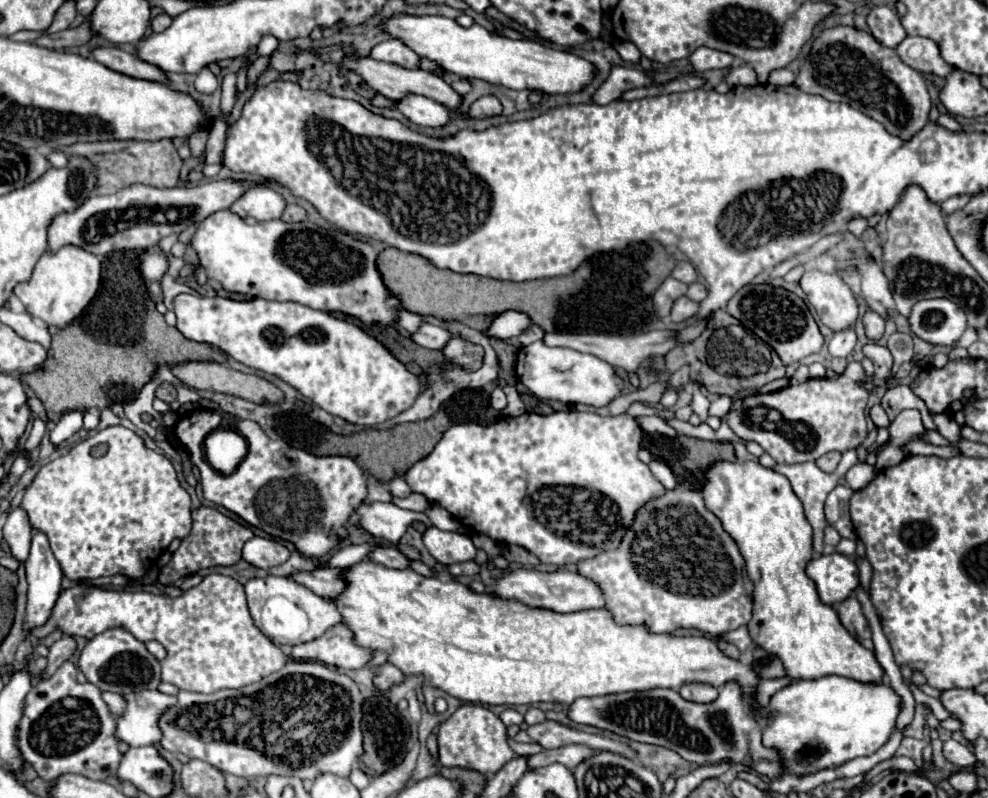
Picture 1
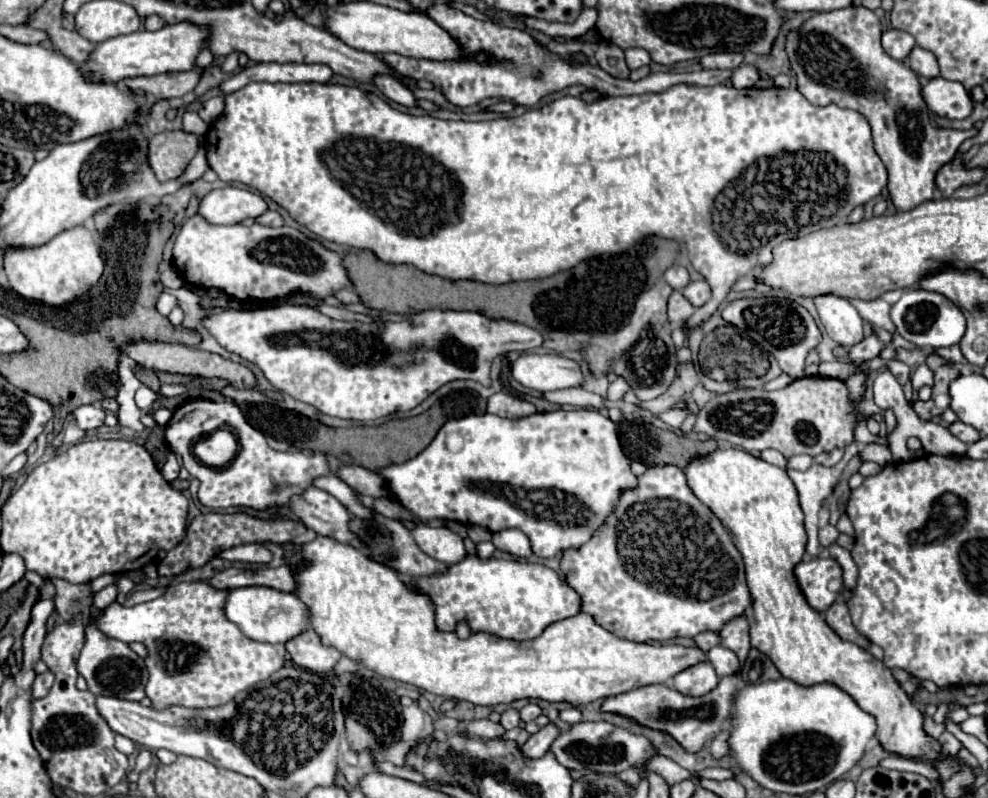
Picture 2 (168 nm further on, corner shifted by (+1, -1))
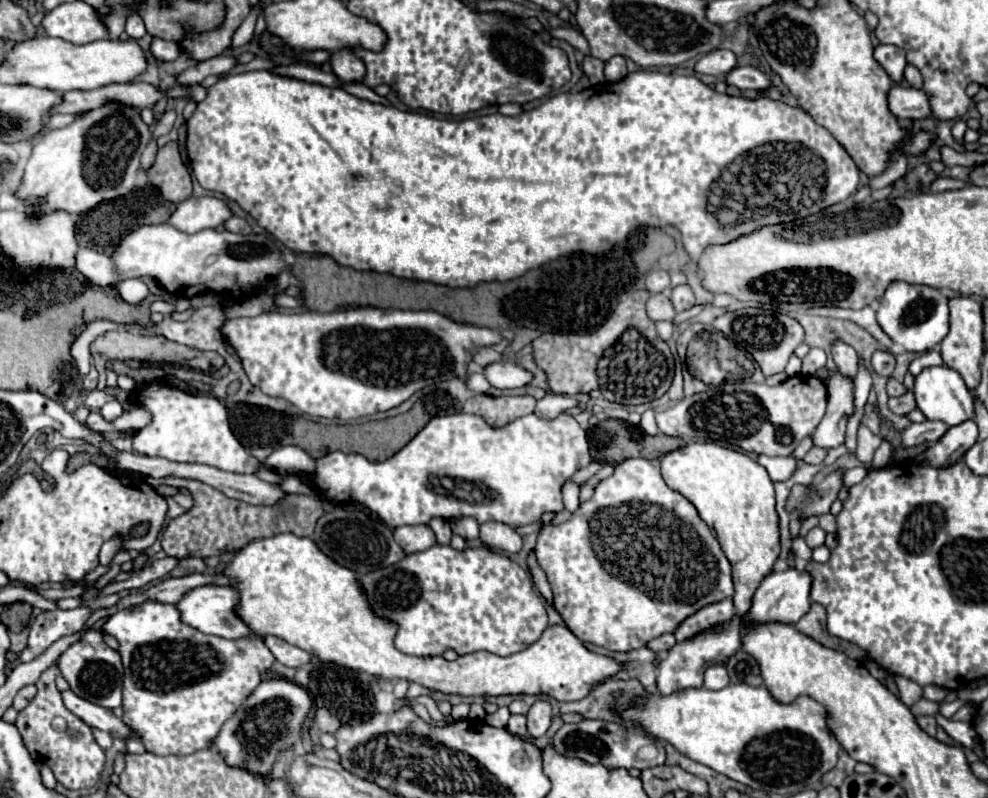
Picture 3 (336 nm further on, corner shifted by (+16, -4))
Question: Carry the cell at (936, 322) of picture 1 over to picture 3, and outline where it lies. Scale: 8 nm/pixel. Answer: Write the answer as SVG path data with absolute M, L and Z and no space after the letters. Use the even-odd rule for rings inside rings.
M892 282L880 298L876 318L880 328L892 338L892 342L904 346L908 352L928 352L936 344L940 344L950 330L948 294L930 286Z

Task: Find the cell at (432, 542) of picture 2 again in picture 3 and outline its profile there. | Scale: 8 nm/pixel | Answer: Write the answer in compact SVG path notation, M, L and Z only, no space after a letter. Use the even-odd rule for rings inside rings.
M400 526L394 530L394 540L406 554L424 552L436 546L436 536L428 526Z

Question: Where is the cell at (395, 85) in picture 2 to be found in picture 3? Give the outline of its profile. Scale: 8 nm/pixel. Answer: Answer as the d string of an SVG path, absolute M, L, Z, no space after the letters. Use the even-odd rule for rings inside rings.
M338 50L332 54L332 70L344 82L362 82L366 76L366 66L362 58L358 58L350 50Z

